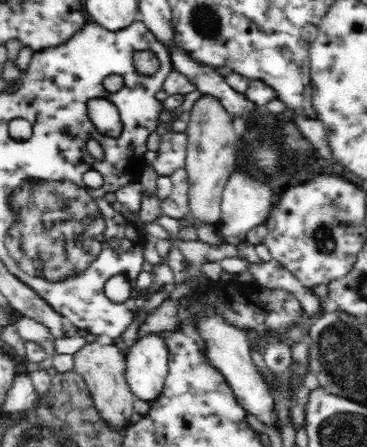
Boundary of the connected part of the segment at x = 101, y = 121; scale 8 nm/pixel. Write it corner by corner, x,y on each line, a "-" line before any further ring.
103,96
86,102
91,125
105,136
117,138
121,134
121,119
117,107

